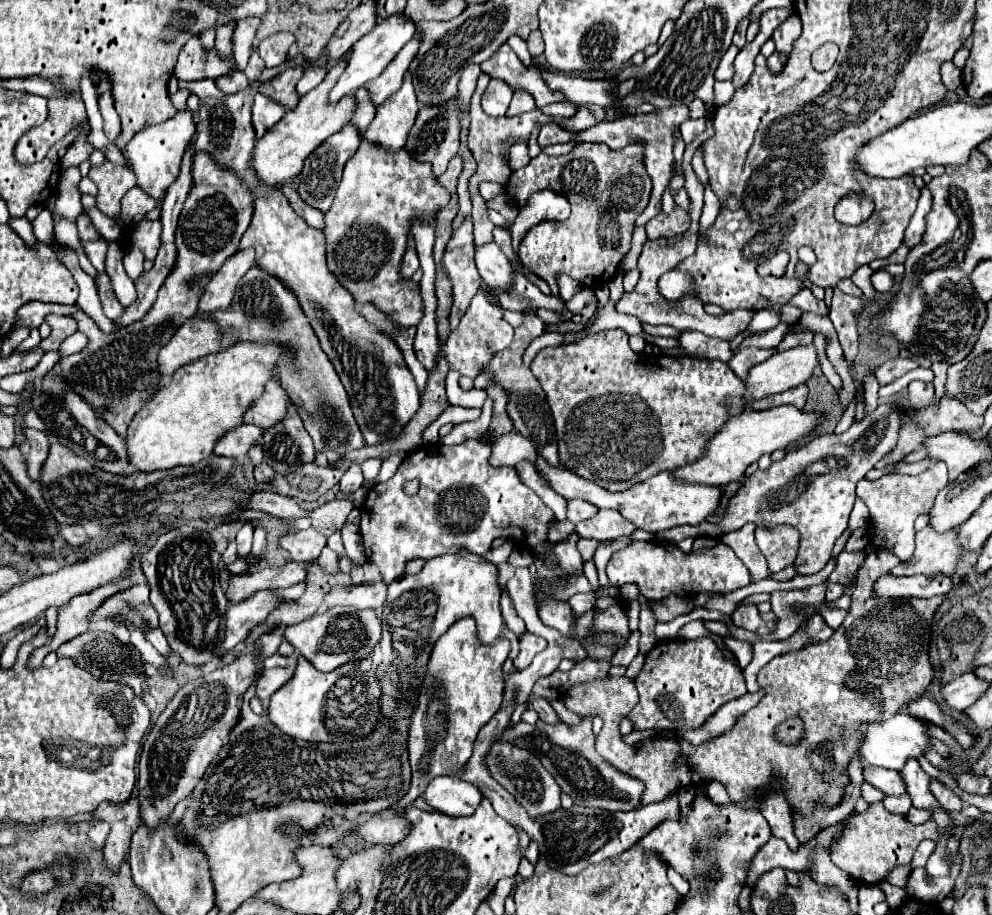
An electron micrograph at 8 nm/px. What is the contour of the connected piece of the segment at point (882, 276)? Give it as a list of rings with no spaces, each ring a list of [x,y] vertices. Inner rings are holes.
[[[877,271],[877,273],[873,273],[871,281],[873,281],[875,289],[877,289],[877,291],[881,291],[881,293],[891,291],[891,289],[893,289],[893,285],[895,285],[895,277],[893,277],[891,273],[887,273],[887,271]]]

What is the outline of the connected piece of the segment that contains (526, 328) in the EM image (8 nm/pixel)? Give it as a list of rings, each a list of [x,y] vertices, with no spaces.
[[[525,309],[523,311],[523,323],[515,329],[515,337],[513,337],[511,345],[491,357],[487,369],[483,369],[483,373],[479,377],[475,377],[473,385],[475,385],[475,389],[483,389],[485,391],[489,387],[487,385],[489,383],[489,377],[487,375],[491,375],[491,379],[495,379],[505,389],[505,393],[507,393],[507,415],[515,423],[515,431],[521,433],[527,439],[533,439],[533,445],[537,447],[537,451],[541,455],[545,455],[547,463],[553,463],[553,465],[561,467],[559,465],[559,455],[557,455],[555,425],[553,425],[553,415],[551,415],[549,403],[545,399],[545,393],[543,393],[539,381],[533,377],[531,369],[521,359],[523,353],[525,353],[525,349],[529,347],[529,343],[535,337],[543,335],[543,333],[547,333],[547,325],[535,315],[535,309]]]

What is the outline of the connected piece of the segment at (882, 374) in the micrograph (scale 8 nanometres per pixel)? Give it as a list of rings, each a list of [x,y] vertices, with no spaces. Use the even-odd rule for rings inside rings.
[[[895,357],[895,359],[889,359],[885,361],[883,365],[879,365],[875,369],[875,377],[879,381],[879,385],[887,385],[891,381],[895,381],[897,377],[905,375],[907,371],[919,367],[919,363],[915,359],[903,359],[903,357]]]

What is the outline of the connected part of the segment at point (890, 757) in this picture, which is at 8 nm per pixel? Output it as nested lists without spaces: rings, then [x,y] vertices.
[[[897,713],[895,717],[885,719],[885,721],[865,723],[859,727],[859,731],[861,731],[859,755],[871,767],[885,767],[885,769],[899,771],[905,765],[905,759],[919,757],[929,747],[929,733],[927,733],[925,721],[909,713]]]

